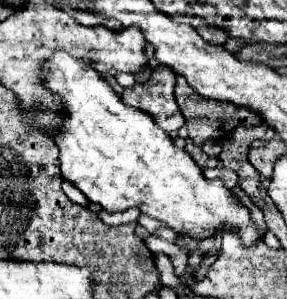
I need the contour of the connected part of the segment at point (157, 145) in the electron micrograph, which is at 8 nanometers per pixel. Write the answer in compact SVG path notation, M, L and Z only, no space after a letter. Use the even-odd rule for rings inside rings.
M57 51L53 59L45 63L43 71L47 87L53 93L59 93L65 103L63 125L53 137L61 153L61 175L79 191L83 191L89 201L101 205L111 213L137 207L141 213L165 223L177 235L189 235L193 239L213 237L225 227L237 229L237 235L245 247L255 245L263 239L257 223L251 221L249 209L229 189L225 189L223 181L205 179L201 167L191 159L191 155L185 149L175 147L175 141L169 139L169 135L153 121L153 117L125 105L121 97L111 89L111 85L93 67L71 57L65 51Z

